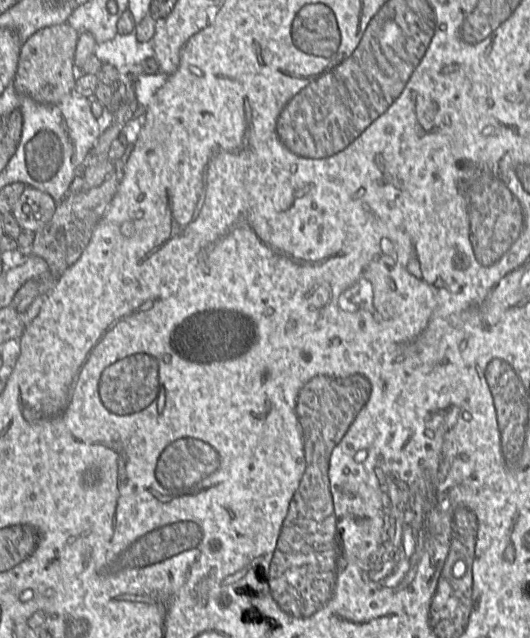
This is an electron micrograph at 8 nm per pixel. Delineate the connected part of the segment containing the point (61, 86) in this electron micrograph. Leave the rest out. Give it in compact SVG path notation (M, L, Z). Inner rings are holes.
M65 22L38 30L24 42L13 80L16 92L41 104L57 104L64 96L76 92L75 82L79 75L75 73L74 57L79 35Z

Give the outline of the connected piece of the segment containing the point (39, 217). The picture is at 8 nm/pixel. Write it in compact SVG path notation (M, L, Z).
M26 185L12 209L12 215L25 230L36 232L51 220L57 202L45 191Z

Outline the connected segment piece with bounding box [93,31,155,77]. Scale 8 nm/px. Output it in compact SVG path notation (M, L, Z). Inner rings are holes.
M134 31L127 35L117 34L113 39L97 44L93 54L103 63L113 65L119 74L132 74L134 77L145 74L142 62L154 57L153 43L139 42Z

